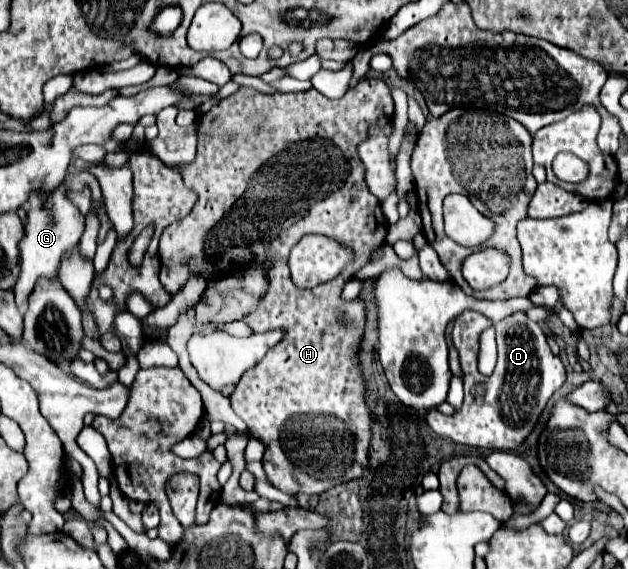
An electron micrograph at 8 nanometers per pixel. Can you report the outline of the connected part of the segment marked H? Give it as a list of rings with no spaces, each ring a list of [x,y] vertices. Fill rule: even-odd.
[[[364,78],[358,82],[358,86],[354,86],[352,90],[348,90],[342,98],[338,100],[330,100],[326,96],[322,96],[316,88],[310,88],[306,92],[294,92],[294,94],[274,94],[274,96],[264,96],[252,88],[240,88],[238,92],[234,92],[232,96],[224,98],[220,104],[212,106],[204,116],[198,118],[198,154],[196,154],[196,162],[192,166],[186,166],[182,176],[184,176],[184,184],[186,188],[190,188],[192,192],[198,194],[198,200],[192,208],[192,212],[174,222],[172,226],[168,226],[163,231],[159,241],[159,258],[161,261],[161,268],[159,273],[159,280],[166,288],[166,292],[170,296],[176,296],[184,284],[196,276],[196,268],[204,268],[202,270],[202,278],[206,284],[214,282],[216,278],[222,278],[224,276],[224,268],[228,268],[228,262],[222,262],[220,260],[220,254],[218,252],[242,252],[242,250],[250,250],[250,254],[246,256],[246,260],[254,260],[254,262],[260,262],[260,264],[266,264],[268,262],[268,272],[266,272],[266,280],[268,280],[268,292],[266,296],[260,300],[260,304],[248,312],[244,316],[244,322],[248,324],[250,320],[250,328],[268,328],[268,330],[284,330],[284,338],[270,348],[270,352],[266,352],[266,356],[262,358],[262,362],[258,366],[254,366],[252,370],[248,370],[244,374],[244,378],[240,380],[238,388],[232,392],[230,396],[230,404],[234,408],[234,412],[252,428],[252,438],[256,440],[262,440],[264,446],[268,448],[268,452],[264,452],[264,472],[266,472],[266,478],[276,486],[280,488],[282,492],[288,492],[288,494],[320,494],[336,484],[344,484],[348,480],[354,480],[354,478],[360,478],[366,468],[368,468],[368,444],[370,444],[370,422],[368,422],[368,408],[364,404],[364,386],[362,386],[362,378],[360,378],[360,368],[358,368],[358,358],[356,358],[356,350],[358,350],[358,344],[360,344],[360,338],[362,338],[362,330],[364,330],[364,304],[360,300],[354,300],[354,302],[344,302],[340,298],[340,292],[344,288],[344,284],[352,278],[352,274],[364,266],[368,262],[368,254],[380,246],[384,242],[384,230],[386,230],[386,218],[380,210],[380,204],[376,200],[376,196],[372,196],[366,188],[366,182],[364,182],[364,166],[360,166],[360,160],[358,160],[358,154],[356,154],[356,146],[368,136],[368,128],[370,124],[378,124],[378,126],[384,126],[384,122],[388,122],[394,114],[394,100],[392,100],[392,94],[390,94],[390,88],[382,82],[382,80],[374,80],[374,78]],[[304,234],[322,234],[322,236],[328,236],[328,238],[334,238],[334,240],[340,240],[342,246],[348,246],[354,254],[354,260],[334,278],[334,280],[328,280],[312,290],[306,290],[306,288],[298,288],[292,278],[290,278],[290,272],[286,268],[286,260],[290,256],[290,250],[298,244],[298,240],[304,236]]]

